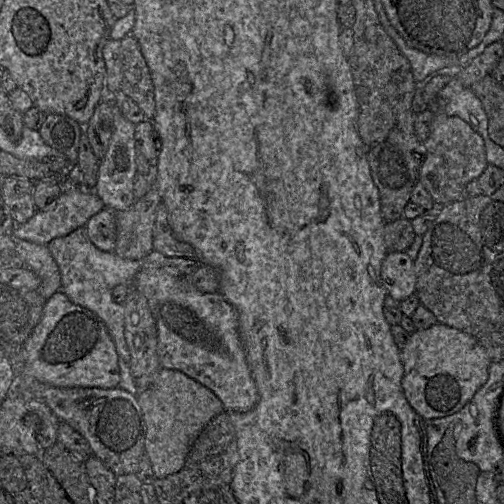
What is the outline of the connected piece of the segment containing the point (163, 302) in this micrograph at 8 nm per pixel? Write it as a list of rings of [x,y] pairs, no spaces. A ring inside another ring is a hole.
[[[142,268],[132,286],[147,299],[158,332],[157,353],[162,367],[179,370],[210,389],[223,403],[224,411],[247,412],[259,401],[259,392],[252,377],[239,336],[239,313],[221,293],[203,293],[175,272],[162,268]]]

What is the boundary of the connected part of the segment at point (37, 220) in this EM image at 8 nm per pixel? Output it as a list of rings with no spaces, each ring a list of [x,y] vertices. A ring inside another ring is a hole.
[[[78,183],[64,187],[62,194],[46,209],[37,210],[24,224],[16,225],[12,236],[36,244],[47,245],[55,238],[63,237],[79,227],[84,227],[87,220],[105,208],[103,201],[93,192]]]

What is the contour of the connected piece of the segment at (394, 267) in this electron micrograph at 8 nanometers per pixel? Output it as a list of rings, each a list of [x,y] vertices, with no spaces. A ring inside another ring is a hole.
[[[405,251],[387,253],[381,265],[380,277],[388,295],[398,302],[415,294],[414,260]]]

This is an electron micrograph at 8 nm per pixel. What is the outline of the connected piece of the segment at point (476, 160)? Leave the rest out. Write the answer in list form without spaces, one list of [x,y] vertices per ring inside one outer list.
[[[434,115],[428,138],[423,141],[425,155],[421,163],[419,181],[436,203],[448,204],[463,200],[463,190],[486,169],[486,149],[483,138],[457,116]]]

